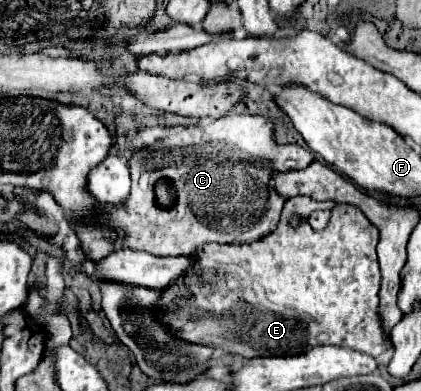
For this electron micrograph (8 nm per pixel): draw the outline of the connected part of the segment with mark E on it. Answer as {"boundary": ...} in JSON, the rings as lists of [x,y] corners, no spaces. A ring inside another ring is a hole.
{"boundary":[[[294,196],[290,200],[286,200],[284,210],[282,210],[282,218],[278,228],[256,240],[250,244],[202,244],[192,252],[192,270],[186,272],[184,276],[180,276],[176,282],[168,284],[166,288],[162,288],[164,292],[160,292],[160,298],[152,304],[154,312],[160,316],[160,320],[170,328],[168,334],[170,336],[178,336],[178,340],[184,340],[188,344],[202,344],[202,346],[210,346],[214,350],[222,350],[226,354],[240,354],[244,358],[256,358],[256,356],[294,356],[300,352],[306,352],[314,346],[320,344],[334,344],[334,346],[344,346],[344,348],[352,348],[358,352],[366,352],[372,356],[380,356],[382,352],[386,352],[388,348],[392,348],[390,340],[384,342],[384,334],[380,330],[380,322],[376,316],[376,306],[378,306],[378,286],[380,286],[380,270],[378,270],[378,260],[376,260],[376,244],[378,244],[378,230],[366,220],[366,216],[354,208],[354,206],[336,206],[334,202],[316,202],[312,198],[304,198],[304,196]],[[314,210],[330,210],[330,222],[324,230],[312,230],[312,226],[308,224],[308,216]],[[292,214],[300,214],[302,216],[302,224],[298,228],[292,228],[288,224],[288,218]]]}

